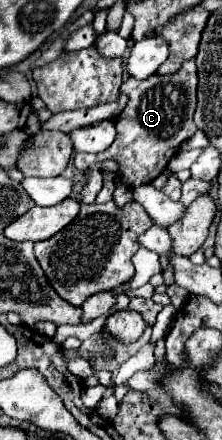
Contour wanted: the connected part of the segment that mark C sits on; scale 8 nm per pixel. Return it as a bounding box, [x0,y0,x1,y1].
[74,63,196,187]

